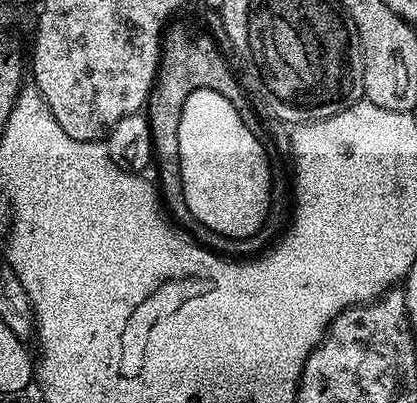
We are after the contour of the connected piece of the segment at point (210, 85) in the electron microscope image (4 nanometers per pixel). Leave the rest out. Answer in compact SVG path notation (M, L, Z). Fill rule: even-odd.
M170 28L163 35L161 58L157 65L157 77L149 95L175 95L175 116L181 116L183 101L195 89L211 89L223 93L231 102L239 101L239 105L251 102L250 96L241 90L231 68L225 64L223 56L217 52L213 39L209 35L192 35L191 32L181 33ZM179 97L179 99L177 99Z

